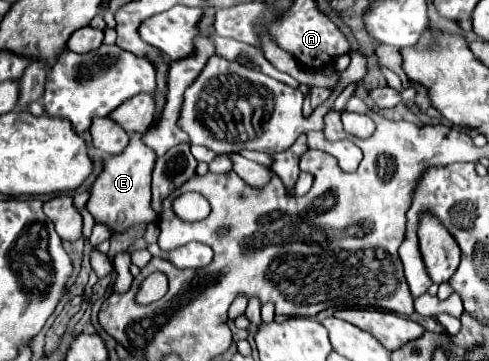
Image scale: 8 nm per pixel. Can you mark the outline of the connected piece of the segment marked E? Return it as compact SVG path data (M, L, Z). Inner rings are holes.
M140 133L130 135L130 143L120 155L108 157L104 161L104 171L96 177L86 209L92 213L94 223L106 225L112 233L124 233L132 225L152 223L156 213L150 205L150 173L157 155L140 141Z

